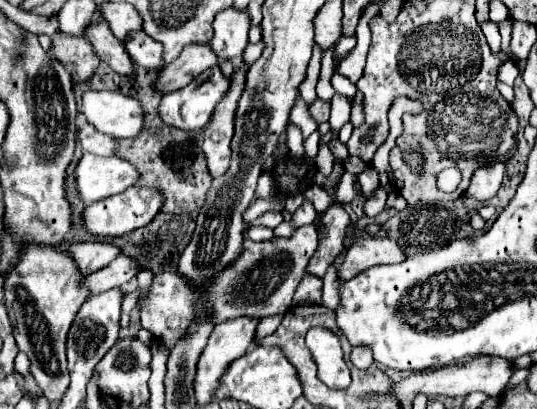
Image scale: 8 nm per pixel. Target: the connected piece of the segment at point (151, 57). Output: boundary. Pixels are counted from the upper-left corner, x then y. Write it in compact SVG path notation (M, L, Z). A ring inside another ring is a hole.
M133 32L131 38L125 40L125 48L135 64L141 64L143 68L157 68L157 70L165 68L161 44L157 44L157 40L153 40L145 32Z

